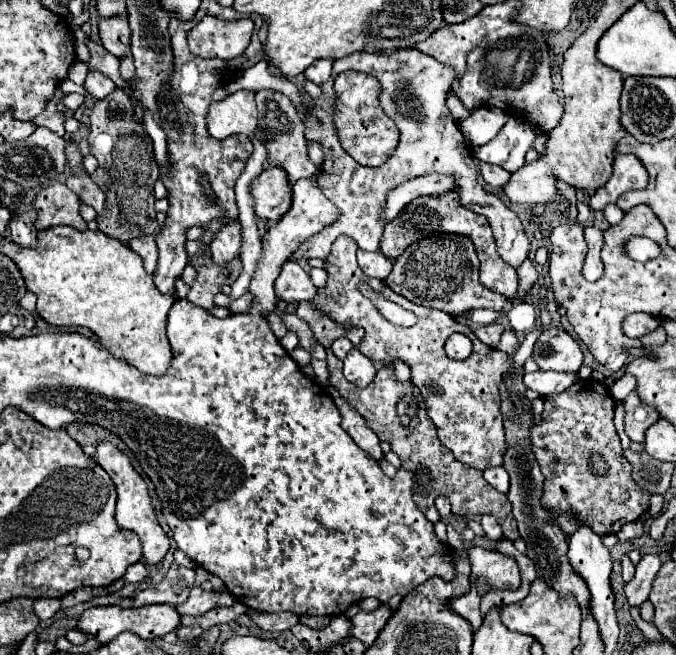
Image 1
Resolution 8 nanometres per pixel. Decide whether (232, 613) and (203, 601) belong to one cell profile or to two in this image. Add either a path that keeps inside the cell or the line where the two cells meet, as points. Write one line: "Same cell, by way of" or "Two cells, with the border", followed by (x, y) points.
Two cells, with the border (181, 617), (185, 615), (193, 617), (203, 616), (204, 614), (207, 614), (210, 610), (213, 610), (217, 607), (233, 606), (237, 601)

